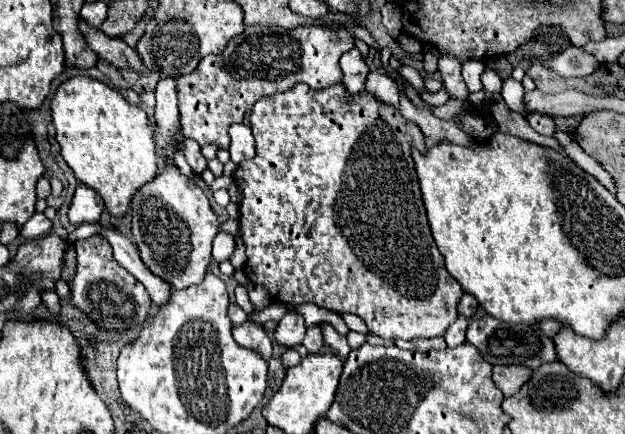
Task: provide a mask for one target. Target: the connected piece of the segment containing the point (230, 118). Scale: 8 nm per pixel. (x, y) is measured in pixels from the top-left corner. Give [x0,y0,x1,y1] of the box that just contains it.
[177,26,353,148]

